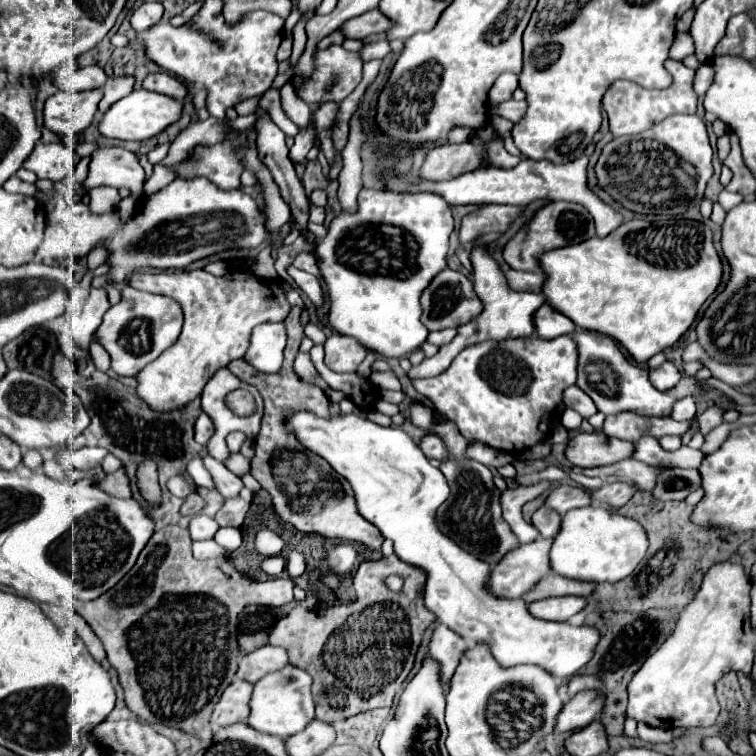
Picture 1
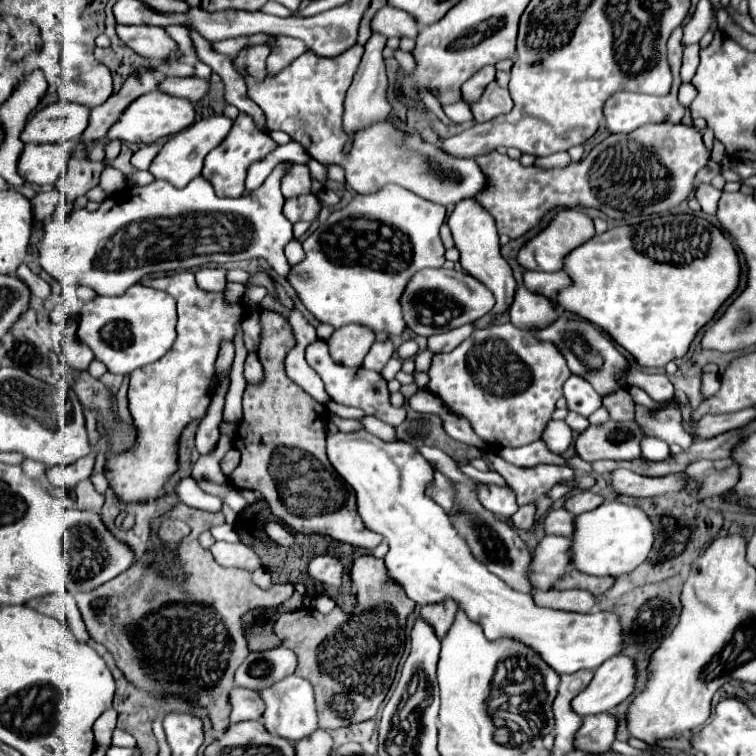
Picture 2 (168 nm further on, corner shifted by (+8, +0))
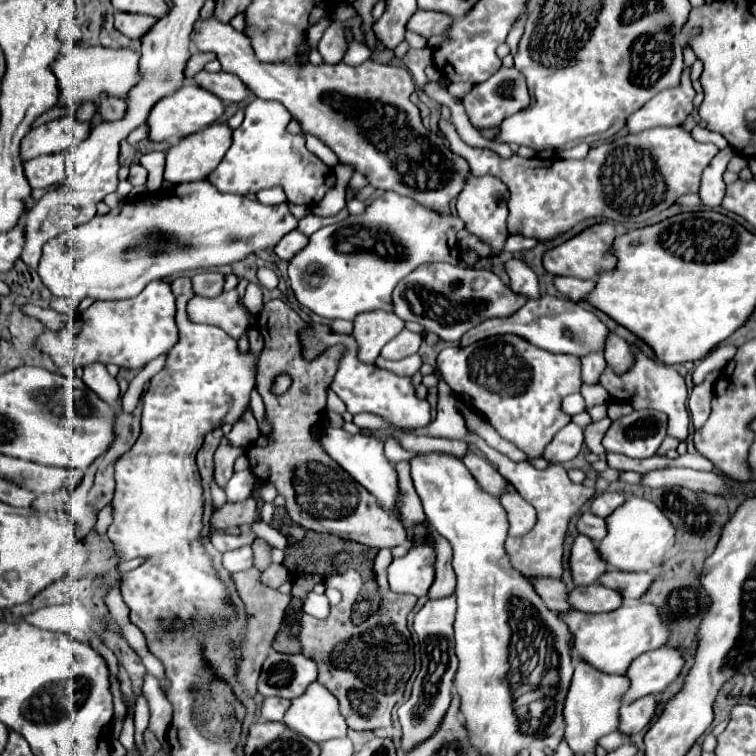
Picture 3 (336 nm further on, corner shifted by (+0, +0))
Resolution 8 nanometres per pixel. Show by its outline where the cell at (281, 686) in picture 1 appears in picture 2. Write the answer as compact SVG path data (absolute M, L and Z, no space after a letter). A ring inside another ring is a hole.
M300 676L284 678L284 680L276 682L276 686L262 690L260 696L266 702L266 712L262 716L262 722L268 728L268 732L282 736L290 742L298 742L298 740L306 738L308 734L312 734L320 728L318 726L318 714L314 708L314 688L306 678L300 678Z

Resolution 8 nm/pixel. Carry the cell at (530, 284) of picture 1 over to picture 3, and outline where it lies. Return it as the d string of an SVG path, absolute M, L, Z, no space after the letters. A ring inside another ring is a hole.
M556 276L554 278L554 288L560 292L560 296L580 302L588 292L594 288L594 280L580 280L580 278L570 278L570 276Z

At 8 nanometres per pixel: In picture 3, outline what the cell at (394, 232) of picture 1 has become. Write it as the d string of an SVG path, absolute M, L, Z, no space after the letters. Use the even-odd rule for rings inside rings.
M386 190L382 196L374 198L372 204L366 206L364 214L350 214L346 220L324 226L310 236L310 244L290 260L288 276L290 286L298 298L298 302L310 308L314 314L322 318L342 318L354 320L356 314L386 310L392 312L392 290L400 280L404 280L412 270L428 262L460 262L460 250L456 234L464 224L458 216L444 216L420 206L414 198L404 198L392 190Z

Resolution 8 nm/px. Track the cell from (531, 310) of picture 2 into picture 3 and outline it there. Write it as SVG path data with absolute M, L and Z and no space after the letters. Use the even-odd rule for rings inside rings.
M522 260L506 262L506 270L508 270L508 276L510 276L510 288L516 294L524 294L528 300L540 298L538 278Z

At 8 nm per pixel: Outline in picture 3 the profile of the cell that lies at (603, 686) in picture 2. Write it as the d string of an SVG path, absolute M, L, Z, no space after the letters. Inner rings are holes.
M674 648L644 652L640 658L632 660L632 666L628 666L626 678L630 680L630 688L626 690L622 702L634 702L636 698L662 692L672 680L676 680L682 664L684 660Z

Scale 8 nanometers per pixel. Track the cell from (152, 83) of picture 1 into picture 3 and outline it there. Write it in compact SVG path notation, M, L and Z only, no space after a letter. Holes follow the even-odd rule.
M200 70L192 82L212 94L216 94L224 104L230 104L230 102L240 102L248 96L248 88L240 82L240 78L228 74L228 72L218 72L218 74L212 74L212 72L206 72L206 70Z

